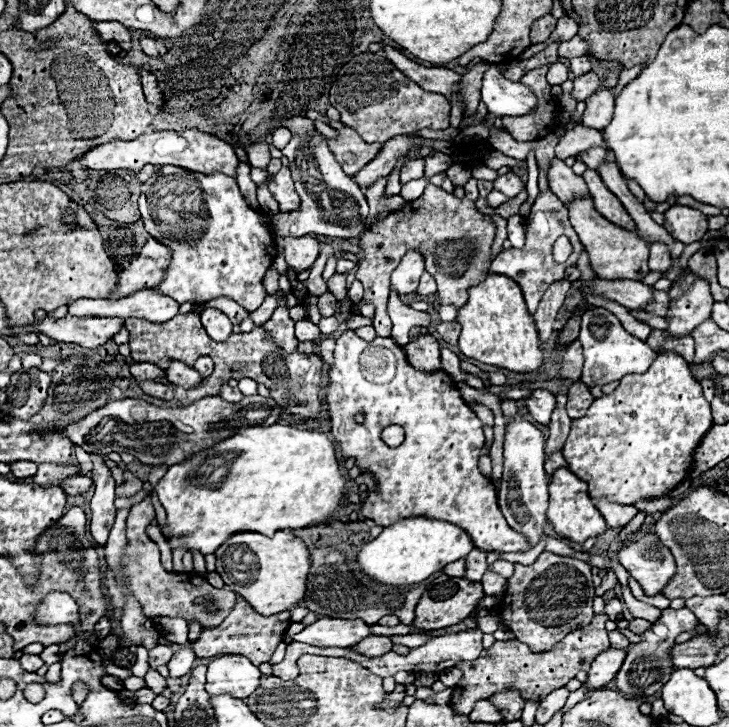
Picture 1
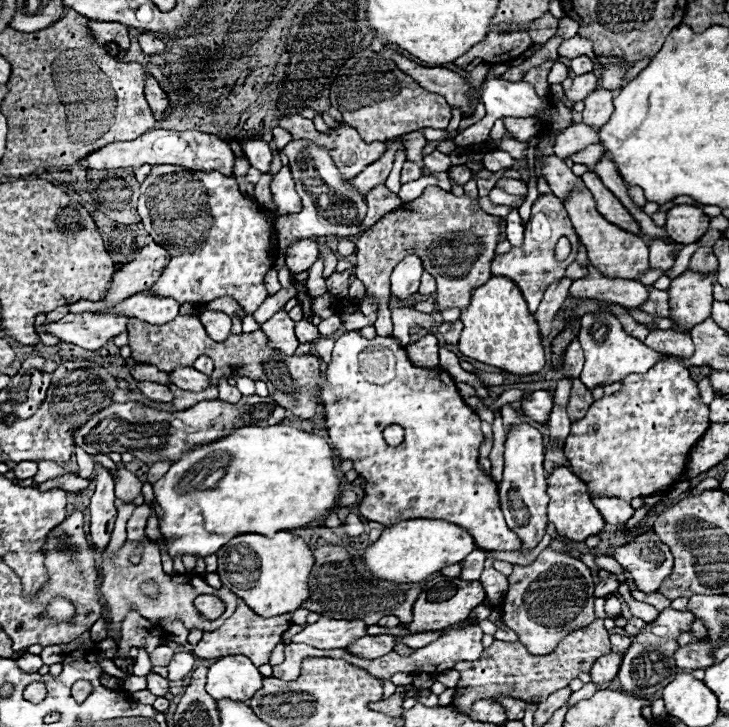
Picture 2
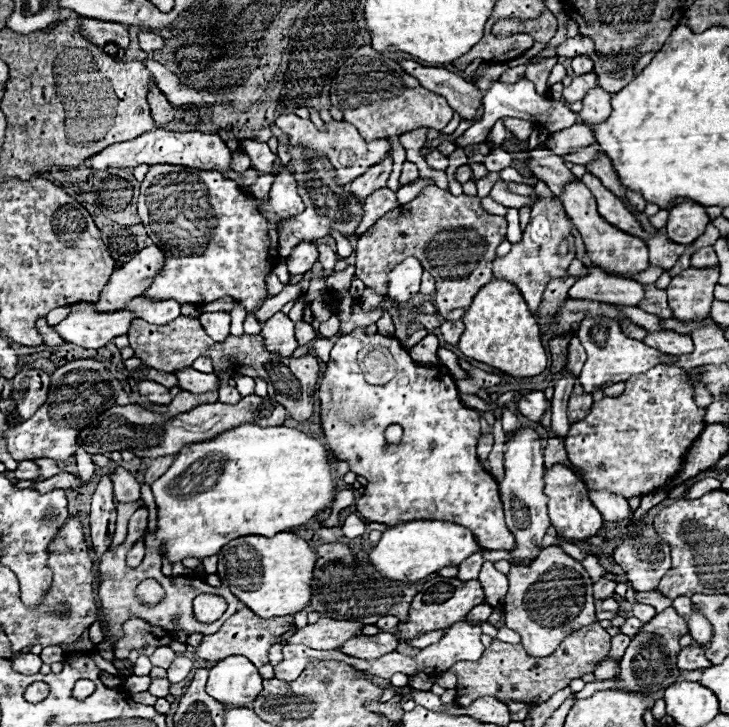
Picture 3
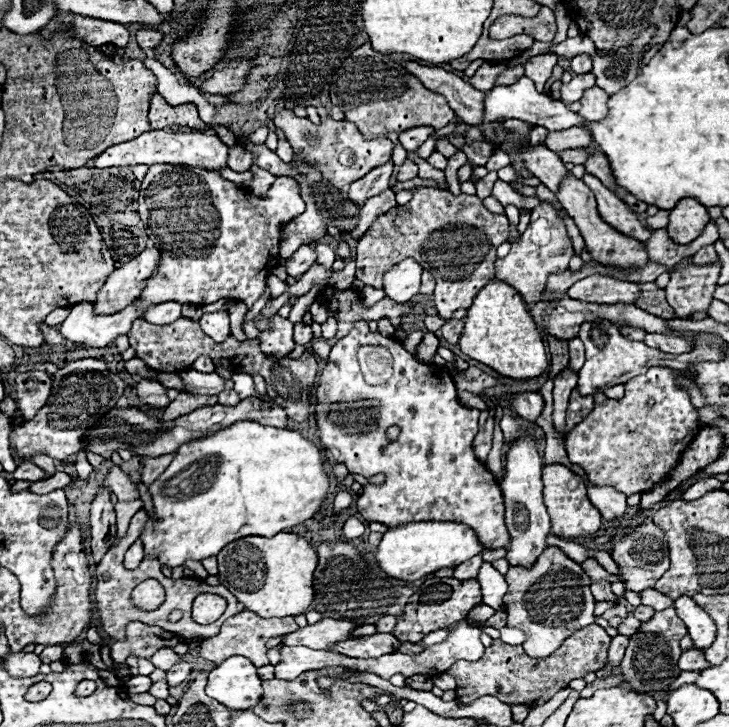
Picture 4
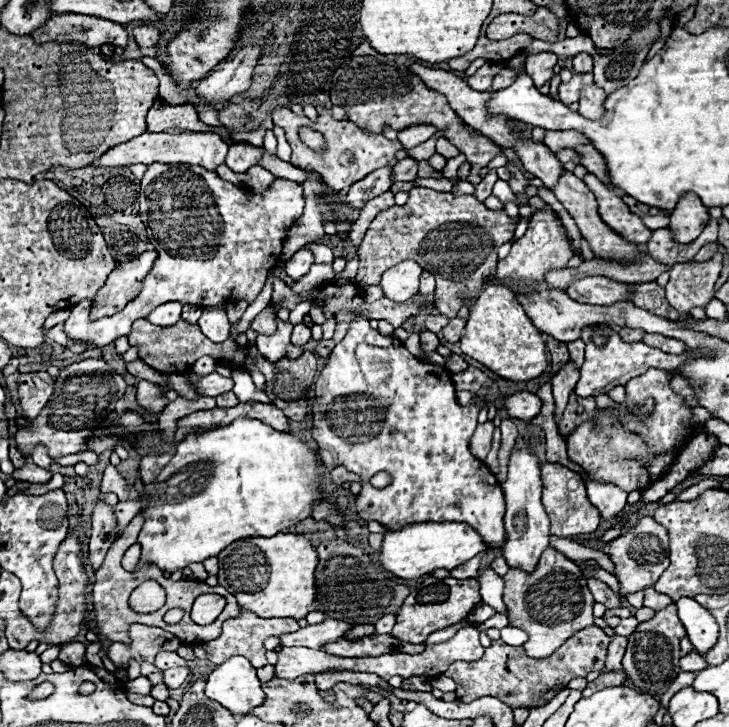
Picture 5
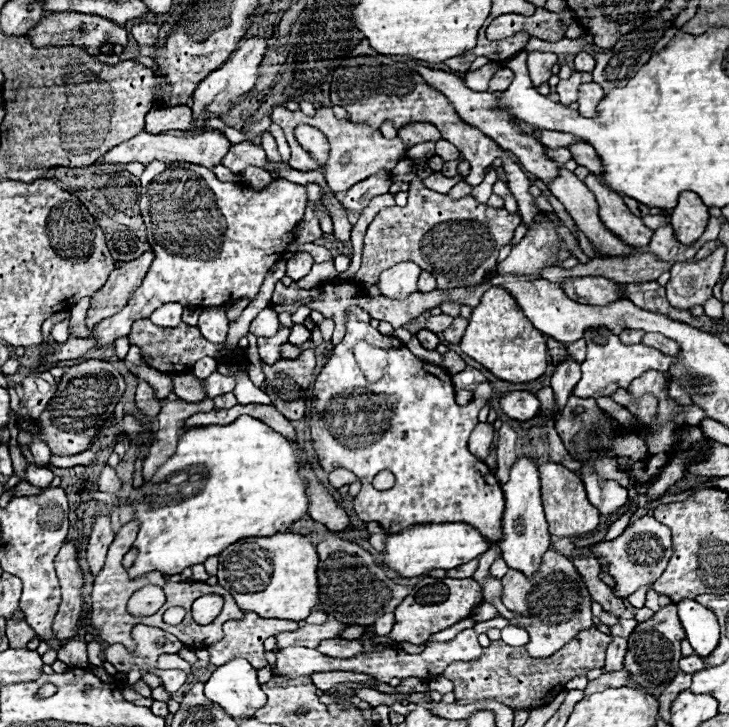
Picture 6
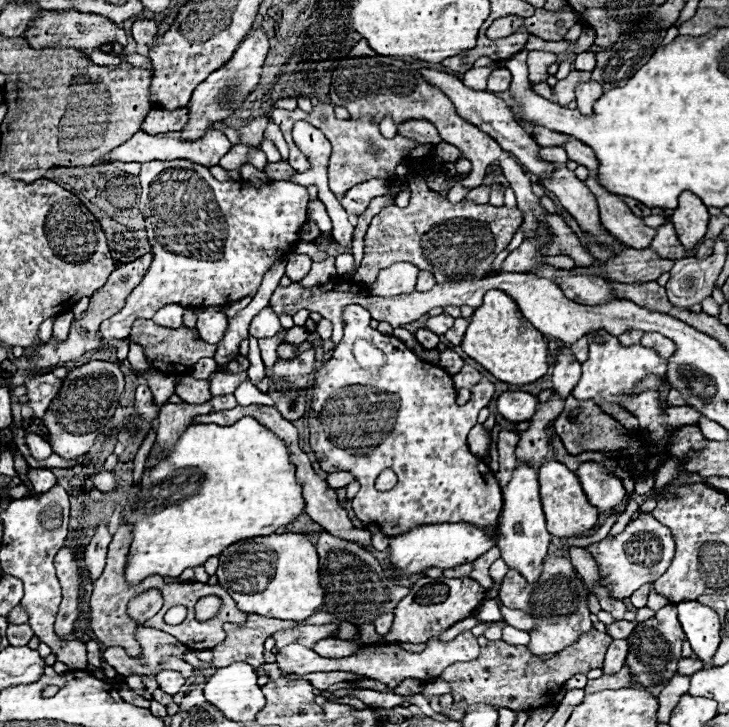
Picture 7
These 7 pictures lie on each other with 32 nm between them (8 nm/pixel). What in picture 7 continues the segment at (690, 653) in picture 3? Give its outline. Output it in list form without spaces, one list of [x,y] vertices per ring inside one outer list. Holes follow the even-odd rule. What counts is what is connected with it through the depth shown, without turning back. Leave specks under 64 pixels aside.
[[[682,658],[678,662],[678,674],[680,676],[692,676],[694,672],[698,672],[702,668],[704,668],[704,664],[698,658]]]

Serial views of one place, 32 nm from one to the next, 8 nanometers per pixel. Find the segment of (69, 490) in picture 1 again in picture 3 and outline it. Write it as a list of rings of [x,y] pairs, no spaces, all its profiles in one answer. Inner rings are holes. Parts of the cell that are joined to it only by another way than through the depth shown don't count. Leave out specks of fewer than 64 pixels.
[[[60,472],[60,474],[56,474],[56,476],[52,476],[52,478],[44,480],[44,482],[34,482],[32,488],[38,490],[38,492],[50,492],[50,490],[56,490],[56,488],[66,490],[66,488],[78,488],[78,486],[82,486],[80,478],[76,478],[76,476],[68,474],[68,472]]]

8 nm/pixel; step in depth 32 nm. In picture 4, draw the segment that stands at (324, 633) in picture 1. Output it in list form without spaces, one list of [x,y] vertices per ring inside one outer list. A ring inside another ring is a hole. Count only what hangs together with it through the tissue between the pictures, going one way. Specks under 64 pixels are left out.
[[[324,618],[318,624],[298,628],[296,632],[282,636],[282,644],[284,646],[308,646],[314,650],[326,650],[332,644],[346,640],[354,628],[356,628],[356,624],[352,624],[352,622]]]

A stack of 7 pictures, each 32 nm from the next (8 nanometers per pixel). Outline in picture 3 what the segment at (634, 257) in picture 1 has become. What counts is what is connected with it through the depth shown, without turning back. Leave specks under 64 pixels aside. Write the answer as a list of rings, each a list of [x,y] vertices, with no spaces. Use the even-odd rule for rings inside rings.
[[[568,182],[562,190],[562,194],[558,196],[568,218],[574,222],[574,226],[578,228],[578,232],[582,234],[582,240],[586,244],[586,252],[590,256],[590,260],[600,266],[602,270],[610,272],[610,274],[622,274],[626,278],[630,278],[636,272],[642,272],[648,266],[648,248],[646,242],[640,238],[634,238],[614,226],[610,226],[596,210],[596,200],[592,196],[592,192],[580,182]]]

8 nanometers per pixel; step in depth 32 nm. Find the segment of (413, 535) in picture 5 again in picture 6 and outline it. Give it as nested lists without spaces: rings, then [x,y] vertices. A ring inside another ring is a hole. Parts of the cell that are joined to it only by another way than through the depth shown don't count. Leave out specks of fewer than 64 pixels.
[[[444,522],[444,524],[416,524],[410,530],[388,534],[384,562],[390,570],[398,572],[404,578],[422,576],[434,568],[450,570],[462,566],[480,554],[484,554],[494,542],[486,540],[474,526],[462,522]]]

